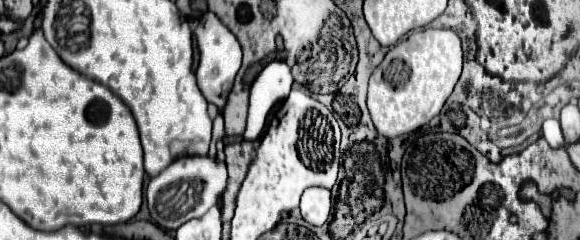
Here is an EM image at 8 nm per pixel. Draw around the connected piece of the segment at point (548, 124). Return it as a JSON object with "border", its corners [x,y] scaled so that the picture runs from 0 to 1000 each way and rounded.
{"border":[[[941,496],[938,529],[934,529],[934,563],[945,588],[948,613],[969,613],[969,538],[966,513],[959,496]]]}

